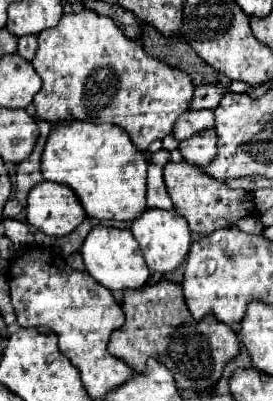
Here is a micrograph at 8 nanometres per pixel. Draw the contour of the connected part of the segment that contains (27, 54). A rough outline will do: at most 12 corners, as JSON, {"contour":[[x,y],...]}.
{"contour":[[19,38],[17,54],[33,60],[37,38]]}

